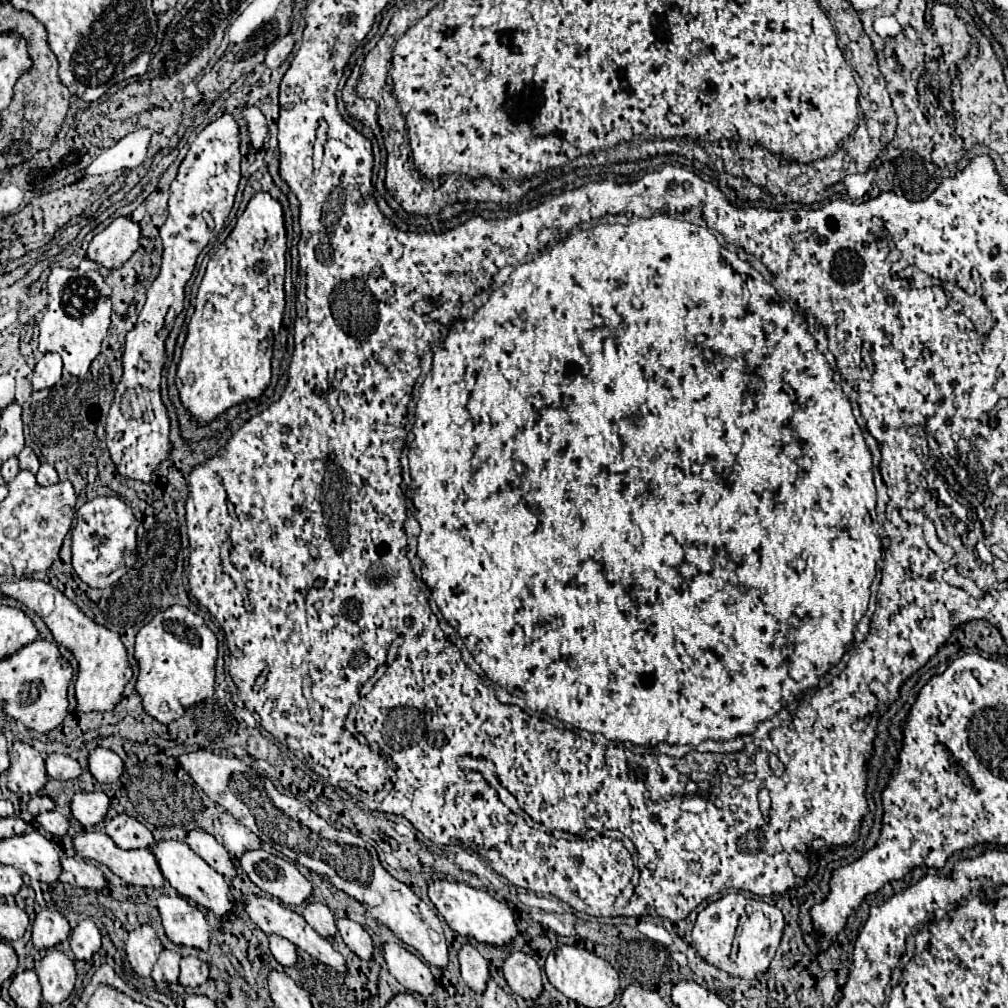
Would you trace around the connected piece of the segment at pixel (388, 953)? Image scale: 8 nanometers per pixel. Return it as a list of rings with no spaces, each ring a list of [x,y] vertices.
[[[386,944],[384,946],[384,960],[388,964],[388,970],[392,976],[412,992],[418,992],[422,996],[430,996],[436,990],[436,980],[428,968],[418,956],[408,952],[406,948],[398,944]]]

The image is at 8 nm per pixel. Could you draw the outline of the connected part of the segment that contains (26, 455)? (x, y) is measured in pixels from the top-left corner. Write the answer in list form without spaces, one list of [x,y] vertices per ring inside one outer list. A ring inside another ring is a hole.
[[[24,448],[20,454],[18,454],[18,462],[20,462],[20,470],[30,470],[30,472],[38,472],[38,466],[40,466],[40,462],[38,462],[38,458],[36,458],[36,454],[34,454],[34,450],[32,448]]]

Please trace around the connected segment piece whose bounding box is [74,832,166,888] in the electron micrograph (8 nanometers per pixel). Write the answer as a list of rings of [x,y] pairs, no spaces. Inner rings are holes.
[[[84,832],[78,834],[74,840],[74,846],[78,850],[78,854],[82,858],[90,858],[96,860],[100,864],[106,864],[116,876],[120,876],[122,880],[126,880],[132,886],[142,886],[142,888],[162,888],[166,884],[166,878],[162,876],[162,870],[152,854],[150,848],[142,848],[142,850],[122,850],[118,846],[114,846],[112,838],[102,834],[102,832]]]

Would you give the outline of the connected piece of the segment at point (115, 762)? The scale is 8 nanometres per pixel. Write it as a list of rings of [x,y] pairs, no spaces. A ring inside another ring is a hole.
[[[106,748],[92,750],[88,766],[90,766],[92,776],[98,782],[102,782],[102,784],[116,782],[124,774],[124,762],[122,762],[122,758],[118,754],[114,754],[112,750],[106,750]]]

